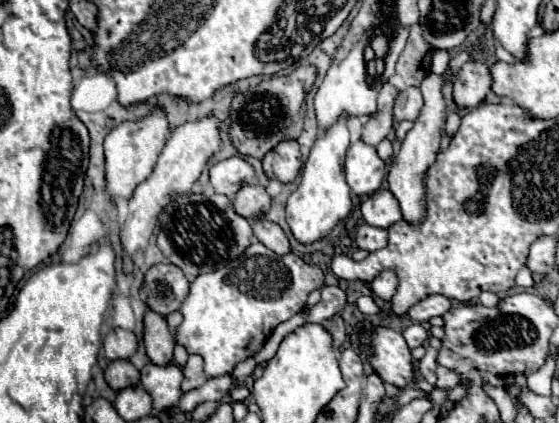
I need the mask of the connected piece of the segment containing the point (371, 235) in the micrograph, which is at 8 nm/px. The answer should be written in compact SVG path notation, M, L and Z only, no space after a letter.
M360 223L356 229L356 243L360 249L378 251L378 249L388 245L388 231L386 229L374 229L374 225Z

